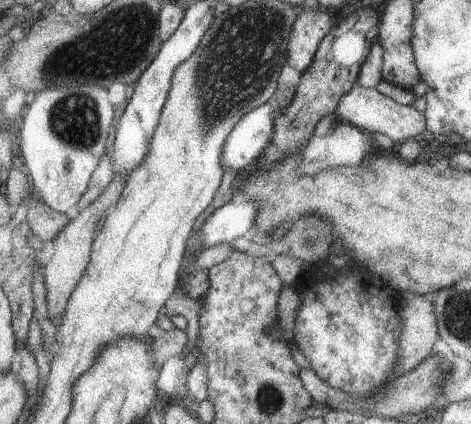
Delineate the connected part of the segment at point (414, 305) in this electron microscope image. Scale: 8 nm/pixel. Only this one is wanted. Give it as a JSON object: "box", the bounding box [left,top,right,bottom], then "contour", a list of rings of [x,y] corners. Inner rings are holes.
{"box":[392,292,441,378],"contour":[[[405,292],[400,300],[400,315],[404,331],[400,338],[398,359],[392,369],[394,378],[410,373],[429,358],[441,338],[434,300]]]}

